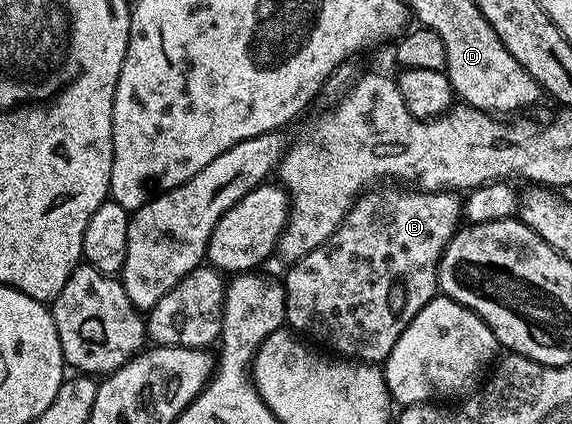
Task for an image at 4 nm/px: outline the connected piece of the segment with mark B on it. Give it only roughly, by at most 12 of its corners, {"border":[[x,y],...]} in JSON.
{"border":[[365,189],[287,267],[284,317],[383,363],[437,297],[447,190]]}

